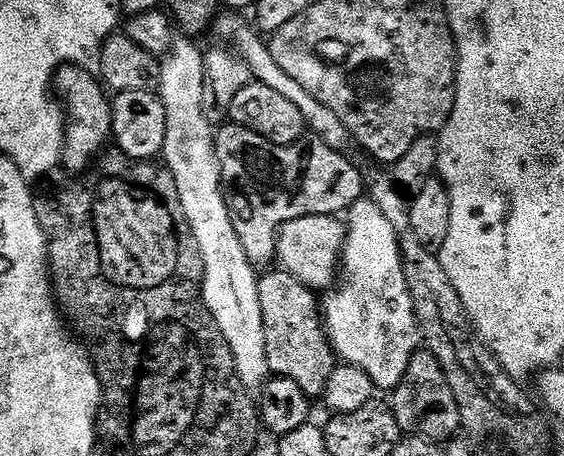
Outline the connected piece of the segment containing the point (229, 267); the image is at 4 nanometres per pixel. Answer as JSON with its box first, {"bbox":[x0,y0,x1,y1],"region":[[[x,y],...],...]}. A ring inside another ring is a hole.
{"bbox":[159,39,267,384],"region":[[[178,39],[176,43],[174,43],[173,49],[170,50],[168,56],[161,60],[161,82],[159,85],[159,95],[161,101],[163,102],[163,106],[165,107],[165,113],[167,114],[167,138],[165,139],[165,146],[163,149],[163,163],[166,168],[171,170],[171,174],[175,178],[177,189],[179,190],[179,198],[183,202],[183,210],[187,214],[191,230],[199,242],[199,251],[202,252],[201,257],[205,263],[205,282],[203,285],[203,299],[205,302],[205,308],[208,309],[211,315],[215,318],[215,322],[219,326],[219,330],[223,334],[223,338],[227,338],[229,341],[232,341],[233,348],[237,348],[237,361],[238,364],[241,365],[241,374],[244,376],[245,380],[248,381],[248,384],[259,384],[261,377],[263,375],[267,375],[265,372],[264,359],[265,327],[263,326],[263,310],[261,309],[261,303],[259,302],[259,286],[257,285],[259,272],[253,261],[250,260],[247,250],[243,248],[243,242],[237,233],[237,225],[235,223],[235,217],[231,211],[231,204],[227,199],[226,189],[225,192],[221,189],[221,184],[223,185],[222,163],[219,157],[217,157],[215,128],[212,128],[212,126],[209,125],[209,123],[211,123],[211,117],[209,113],[205,111],[205,52],[202,51],[202,49],[197,49],[196,46],[189,40]]]}

